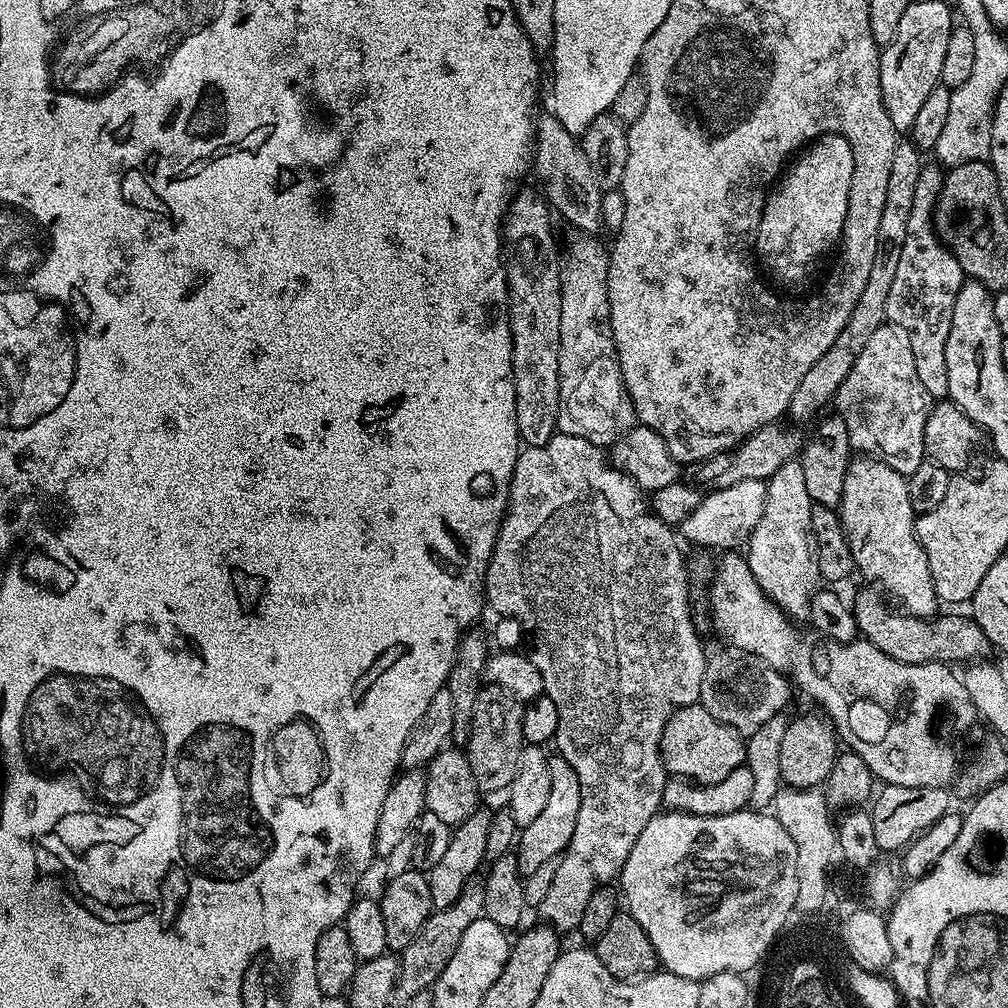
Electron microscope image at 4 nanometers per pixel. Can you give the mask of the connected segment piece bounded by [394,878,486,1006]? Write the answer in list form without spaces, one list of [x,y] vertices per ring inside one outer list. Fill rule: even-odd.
[[[473,878],[466,882],[462,894],[450,906],[433,911],[426,923],[424,931],[410,946],[406,946],[403,952],[399,953],[400,976],[396,980],[395,1003],[400,1006],[407,1005],[414,994],[426,992],[446,970],[446,962],[454,958],[454,950],[458,950],[458,942],[462,942],[462,934],[470,922],[481,919],[484,916],[484,903],[486,902],[486,890],[483,879]]]

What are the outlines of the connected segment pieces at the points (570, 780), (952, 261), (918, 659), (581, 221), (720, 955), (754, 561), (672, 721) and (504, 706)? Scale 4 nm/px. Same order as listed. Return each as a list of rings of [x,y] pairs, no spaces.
[[[559,754],[548,757],[550,774],[550,795],[546,801],[546,807],[530,822],[530,826],[519,829],[518,839],[514,845],[514,855],[520,875],[527,878],[534,874],[534,870],[540,869],[547,861],[563,856],[568,849],[570,838],[574,838],[574,826],[578,822],[578,810],[582,806],[582,790],[578,786],[578,774],[574,774],[574,766],[566,762]]]
[[[921,167],[918,186],[914,190],[914,206],[910,206],[908,237],[900,251],[898,270],[894,270],[894,280],[890,282],[890,294],[884,307],[885,321],[908,332],[918,382],[926,386],[932,398],[948,395],[946,338],[950,338],[950,318],[954,318],[958,290],[966,279],[958,258],[945,245],[943,248],[932,233],[932,212],[934,216],[943,185],[944,172],[940,168]]]
[[[879,591],[860,592],[856,596],[856,604],[851,605],[852,613],[856,616],[856,627],[859,635],[868,640],[878,650],[890,654],[899,664],[930,664],[933,662],[953,662],[963,656],[968,658],[984,658],[990,645],[982,626],[978,626],[971,615],[943,616],[924,619],[908,615],[903,610],[895,612],[884,605],[885,597]]]
[[[554,114],[542,116],[536,120],[534,168],[536,164],[536,172],[544,183],[542,190],[549,205],[574,224],[580,230],[579,233],[601,231],[604,192],[598,186],[598,178],[594,178],[594,170],[590,170],[583,143],[573,133],[565,130]]]
[[[661,810],[646,822],[646,830],[634,842],[630,858],[626,858],[624,868],[618,877],[619,891],[626,897],[626,911],[634,917],[638,926],[646,930],[656,959],[663,971],[676,976],[690,978],[697,982],[712,977],[712,966],[730,964],[730,940],[734,938],[734,918],[736,918],[736,938],[738,940],[738,960],[744,958],[746,964],[755,969],[759,960],[768,952],[768,944],[785,931],[782,918],[774,926],[774,910],[770,912],[770,892],[776,894],[778,882],[772,878],[768,866],[782,860],[786,854],[798,854],[794,838],[776,820],[775,815],[764,810],[745,810],[721,816],[699,816],[689,812]]]
[[[799,459],[787,460],[766,481],[766,502],[758,526],[754,526],[746,545],[746,559],[754,578],[758,578],[758,586],[762,586],[764,593],[783,610],[785,616],[796,622],[807,621],[814,591],[812,583],[818,580],[810,526],[812,506],[810,494],[806,494]]]
[[[697,702],[678,708],[666,722],[660,735],[660,757],[672,776],[683,776],[697,784],[717,784],[730,770],[745,763],[746,740],[738,729],[714,718],[710,710]]]
[[[496,686],[485,687],[477,698],[466,743],[466,755],[481,793],[503,793],[514,782],[518,758],[526,746],[522,734],[523,713],[524,704]]]

